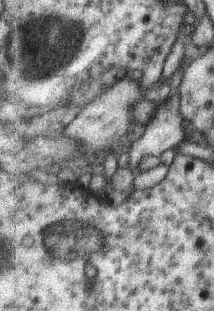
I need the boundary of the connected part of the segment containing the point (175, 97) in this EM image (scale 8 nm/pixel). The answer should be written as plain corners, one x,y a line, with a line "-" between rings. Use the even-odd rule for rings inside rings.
174,93
154,109
154,114
144,125
143,134
136,141
131,143
128,151
128,170
135,172
139,167
139,163
141,163
141,160
145,156
158,157
165,150
182,142
184,140
184,134
182,132
183,120
184,117
180,110
180,96
179,94

